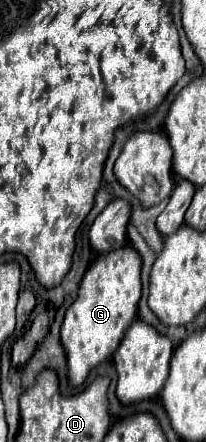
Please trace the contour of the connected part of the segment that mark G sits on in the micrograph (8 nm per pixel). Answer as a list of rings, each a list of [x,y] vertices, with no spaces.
[[[130,245],[98,257],[86,271],[76,301],[68,307],[62,323],[62,347],[68,361],[70,385],[82,385],[88,373],[102,361],[110,359],[120,345],[126,327],[136,319],[138,299],[142,295],[140,283],[140,255]]]

